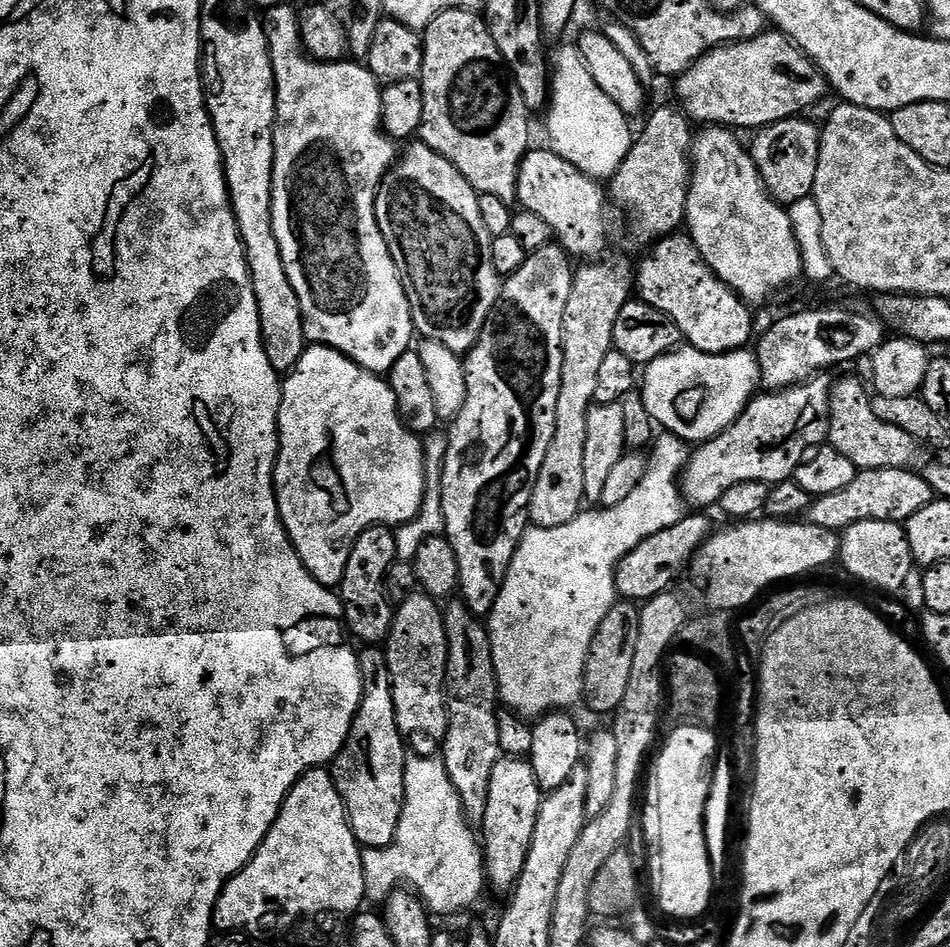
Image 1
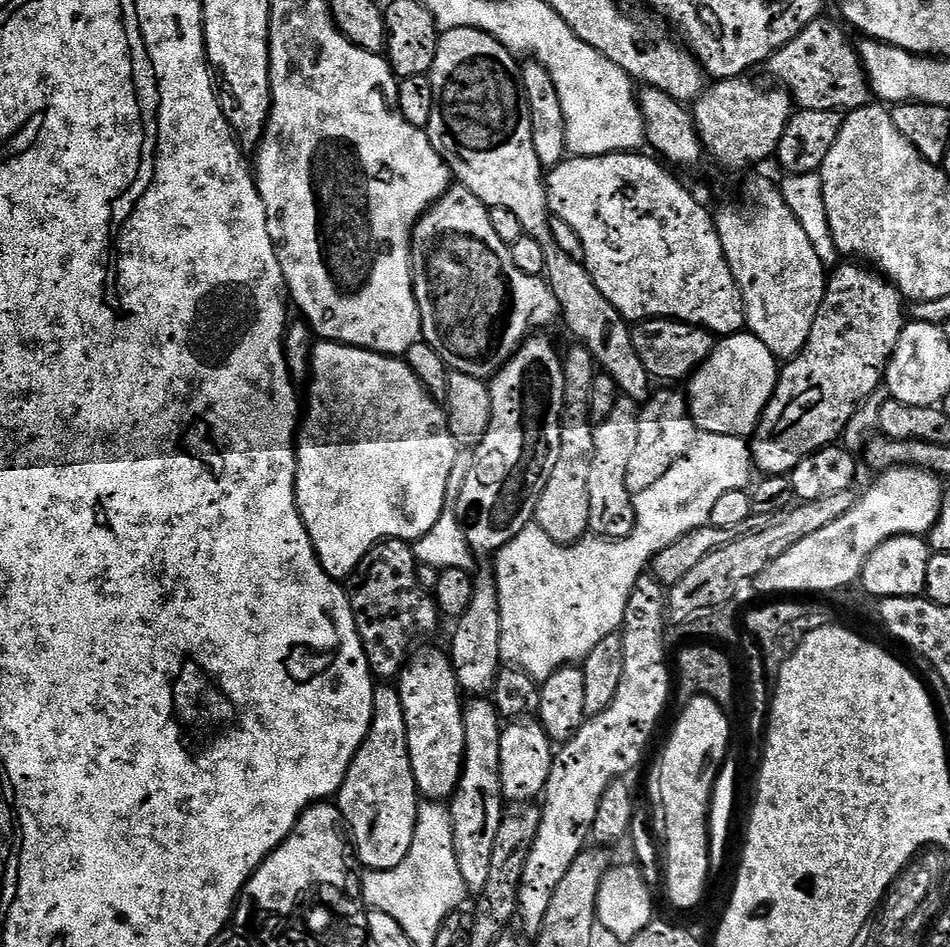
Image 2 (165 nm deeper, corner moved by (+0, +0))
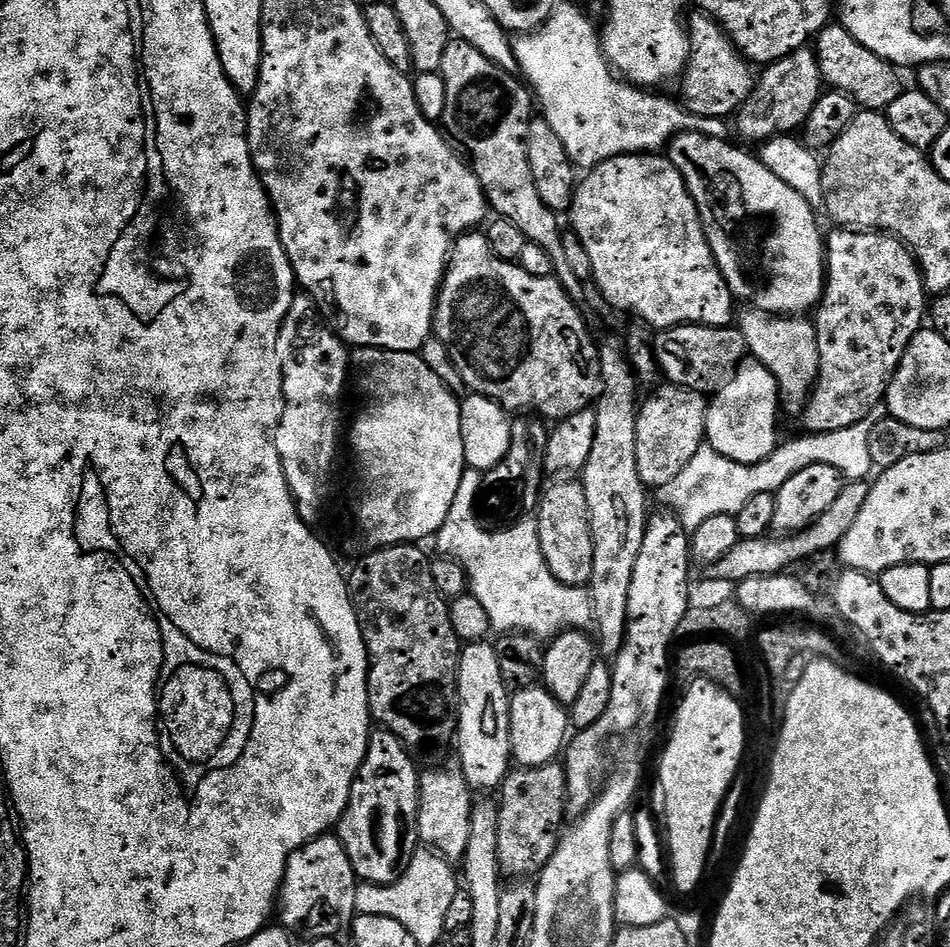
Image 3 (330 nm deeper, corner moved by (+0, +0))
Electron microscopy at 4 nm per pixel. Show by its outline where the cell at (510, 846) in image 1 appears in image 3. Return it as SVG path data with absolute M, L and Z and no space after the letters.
M542 686L519 689L510 700L510 742L513 761L521 768L551 764L565 751L570 736L570 712Z

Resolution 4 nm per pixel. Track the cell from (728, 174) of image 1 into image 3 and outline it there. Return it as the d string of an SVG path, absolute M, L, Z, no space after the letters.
M749 307L748 312L739 313L738 327L746 338L751 359L757 360L770 374L774 374L776 385L780 388L780 402L783 411L799 417L803 413L820 377L820 355L816 325L808 318L791 316L769 316L767 312Z

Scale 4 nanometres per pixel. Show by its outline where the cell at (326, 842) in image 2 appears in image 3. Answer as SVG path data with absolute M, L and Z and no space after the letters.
M325 834L317 840L312 840L306 846L302 846L297 852L292 852L288 859L288 865L284 871L284 880L280 883L280 894L278 897L279 923L287 929L300 924L301 921L311 919L313 924L322 922L324 912L336 909L337 914L351 915L356 912L356 885L358 877L356 871L352 869L350 858L342 846L339 835Z

